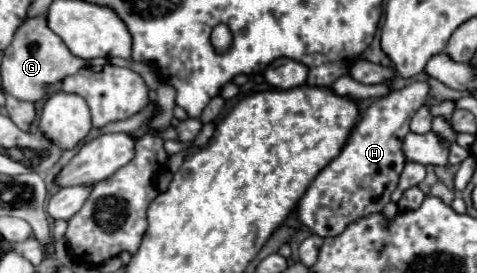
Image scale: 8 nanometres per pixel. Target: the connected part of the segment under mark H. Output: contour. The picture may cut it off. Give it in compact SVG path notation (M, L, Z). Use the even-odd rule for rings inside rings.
M413 81L407 87L375 99L353 127L341 153L315 177L297 211L299 221L319 237L337 237L351 221L367 213L383 211L403 171L405 157L401 151L403 137L409 133L409 121L429 99L429 83Z

